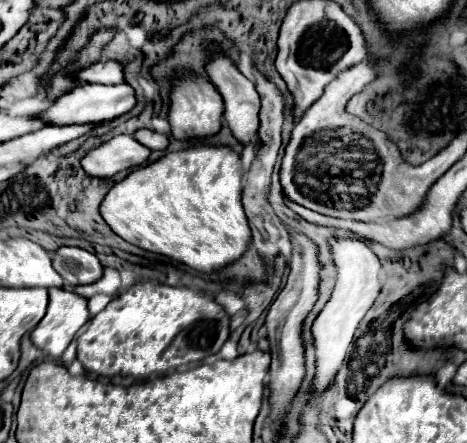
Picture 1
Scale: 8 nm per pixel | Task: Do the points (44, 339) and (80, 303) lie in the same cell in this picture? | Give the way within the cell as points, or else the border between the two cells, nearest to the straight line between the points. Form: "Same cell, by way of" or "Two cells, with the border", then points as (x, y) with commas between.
Same cell, by way of (43, 336), (61, 315)

